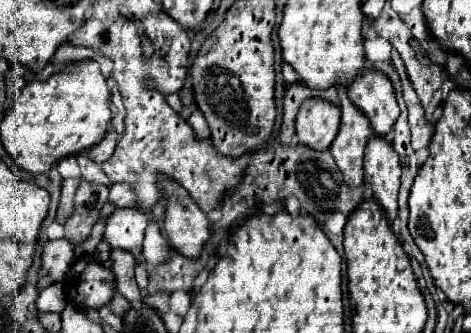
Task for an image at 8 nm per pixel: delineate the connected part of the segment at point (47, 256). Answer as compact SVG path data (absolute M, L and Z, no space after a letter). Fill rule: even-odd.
M66 239L46 241L42 251L42 269L54 283L66 279L72 269L72 245Z

